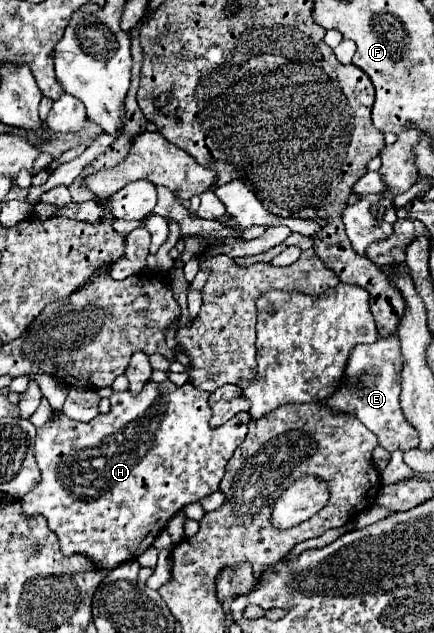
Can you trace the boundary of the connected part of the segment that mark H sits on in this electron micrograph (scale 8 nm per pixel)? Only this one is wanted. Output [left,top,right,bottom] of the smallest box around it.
[21,380,251,570]

